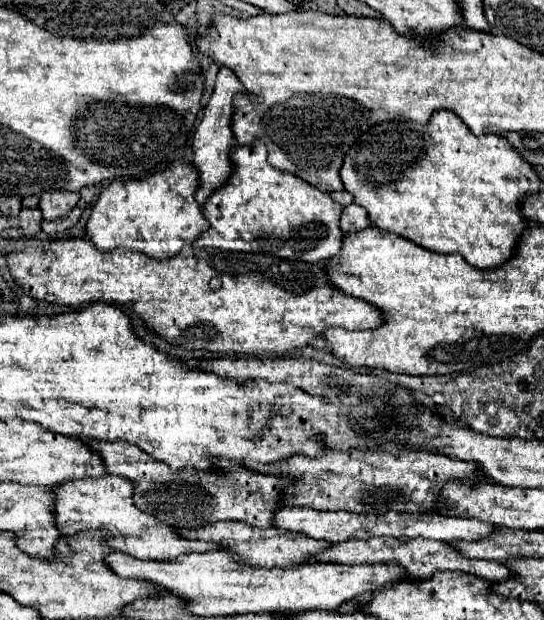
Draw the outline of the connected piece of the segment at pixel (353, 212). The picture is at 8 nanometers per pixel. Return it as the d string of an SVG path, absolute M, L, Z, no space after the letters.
M350 203L342 209L342 215L340 215L340 227L344 233L350 233L350 231L360 231L360 229L366 229L370 227L370 219L366 215L366 211L356 205L356 203Z

